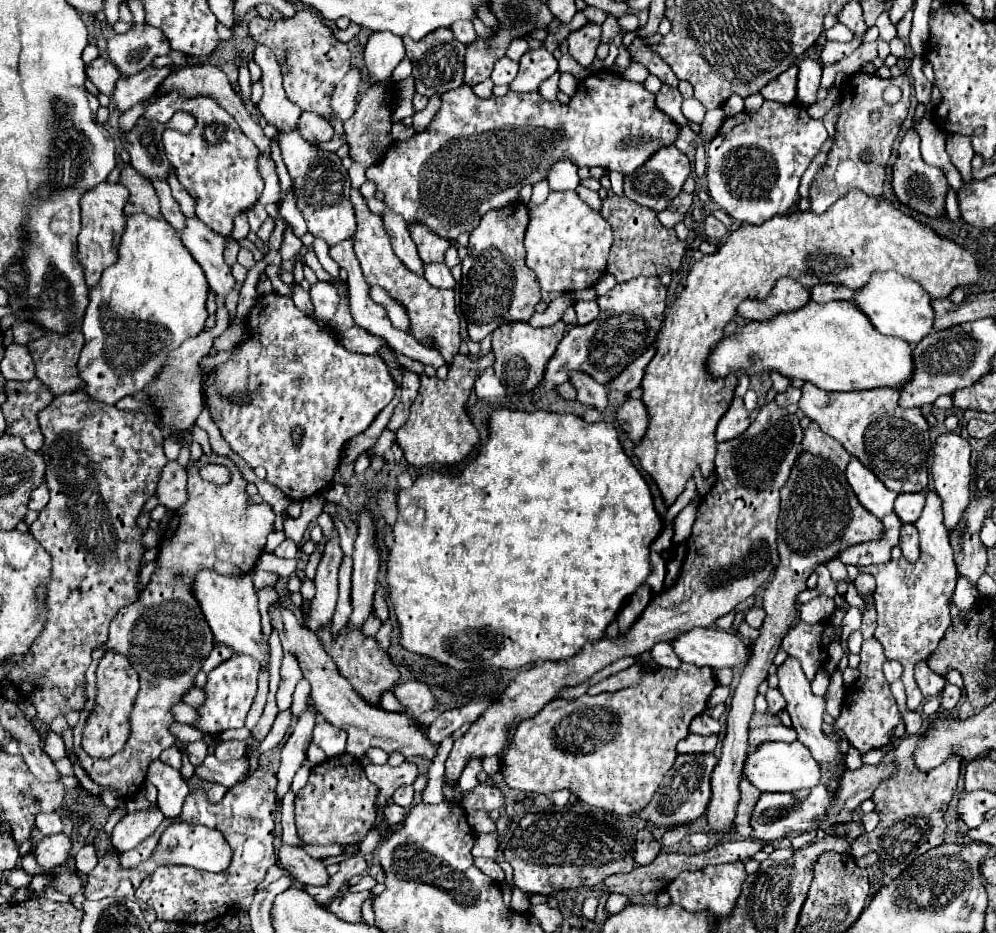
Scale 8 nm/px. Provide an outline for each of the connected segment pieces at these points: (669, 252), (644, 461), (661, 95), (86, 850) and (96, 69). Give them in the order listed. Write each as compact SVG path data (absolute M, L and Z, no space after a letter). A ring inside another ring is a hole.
M613 195L603 199L599 213L611 225L613 239L617 239L613 241L607 257L607 273L611 273L617 283L635 279L639 275L659 277L663 273L673 273L679 269L681 259L685 255L685 241L679 241L673 229L663 227L655 211L637 205L625 195Z
M849 191L839 201L835 201L823 215L795 211L789 215L771 217L771 221L763 225L741 225L729 235L727 243L721 245L715 255L705 255L693 265L691 273L687 275L685 289L681 291L677 301L667 309L663 327L655 341L657 353L649 361L641 383L641 399L649 413L649 427L641 443L633 449L641 467L657 483L667 507L671 507L675 499L685 491L685 485L689 479L693 479L695 469L701 469L703 477L709 477L713 473L713 459L717 451L715 429L719 419L731 405L737 375L727 375L725 379L711 379L705 369L705 359L715 347L715 343L723 339L723 327L737 315L735 307L745 299L769 295L775 281L781 277L801 281L801 285L805 287L815 287L827 281L839 283L847 289L861 289L869 281L869 275L873 271L889 269L917 281L931 295L931 299L947 297L955 287L969 287L979 281L979 267L975 263L975 257L967 249L959 247L947 237L937 235L933 229L921 225L901 209L893 207L887 199L869 197L863 191Z
M663 85L657 93L655 93L655 107L659 109L659 111L663 111L665 115L669 115L675 123L683 123L683 125L689 125L697 135L701 133L701 127L699 125L695 125L695 123L691 123L691 121L687 121L685 117L683 117L683 113L681 113L681 101L683 101L683 97L681 97L681 93L679 93L679 89L675 87L669 87L669 85Z
M87 843L75 857L75 867L81 875L87 875L97 863L97 855L95 855L95 847L91 843Z
M97 57L95 61L91 61L87 67L85 67L85 73L87 77L91 79L91 83L103 93L103 95L111 95L113 89L115 89L115 83L117 79L121 77L117 67L109 61L109 59L103 59L103 57Z

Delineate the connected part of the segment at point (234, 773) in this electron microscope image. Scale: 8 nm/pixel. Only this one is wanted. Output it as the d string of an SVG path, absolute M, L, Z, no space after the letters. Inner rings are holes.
M208 754L204 762L195 769L194 775L211 783L221 783L225 787L233 787L239 777L247 771L249 761L247 759L235 759L235 761L219 761L215 755Z

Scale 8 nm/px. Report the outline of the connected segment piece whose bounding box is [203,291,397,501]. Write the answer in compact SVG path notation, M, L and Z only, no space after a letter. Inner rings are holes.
M275 291L261 295L247 313L247 327L249 337L231 351L227 363L219 365L203 381L205 403L231 449L253 469L265 467L267 481L279 487L291 501L303 501L333 481L343 445L373 423L379 411L395 397L397 385L379 355L349 353L329 329L319 327L315 319L299 311L291 297L277 295ZM293 427L303 429L299 445L291 441Z

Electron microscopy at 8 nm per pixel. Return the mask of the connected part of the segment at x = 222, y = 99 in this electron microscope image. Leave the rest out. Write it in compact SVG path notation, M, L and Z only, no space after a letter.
M185 65L185 67L179 67L179 71L175 71L175 75L167 77L167 79L163 81L163 87L159 87L159 91L155 93L155 97L167 95L167 93L179 93L181 97L187 97L187 99L189 99L189 97L191 97L191 99L193 99L193 97L211 97L211 99L215 99L215 103L219 103L219 107L223 107L229 115L235 117L235 121L239 123L239 127L241 127L241 129L245 131L245 135L257 145L257 149L263 151L263 153L269 153L269 137L265 137L261 125L251 119L251 115L249 115L249 111L245 109L241 97L237 97L237 95L233 93L227 75L225 75L219 67L213 67L213 65L201 65L201 67Z

